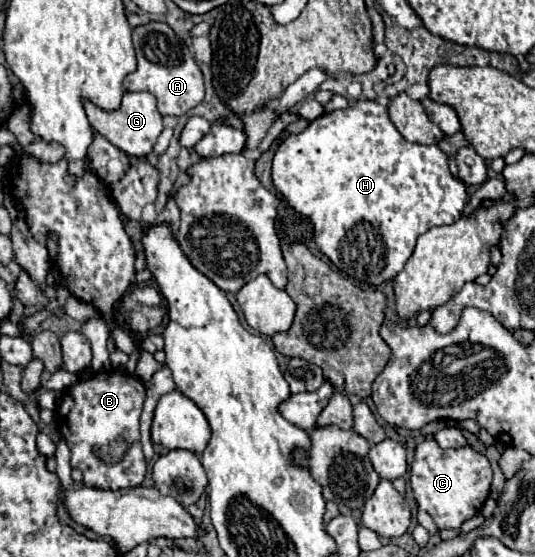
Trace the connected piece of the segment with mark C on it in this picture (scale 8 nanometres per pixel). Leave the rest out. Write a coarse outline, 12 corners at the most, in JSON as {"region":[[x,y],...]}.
{"region":[[465,445],[415,449],[411,489],[439,529],[489,497],[491,465]]}

